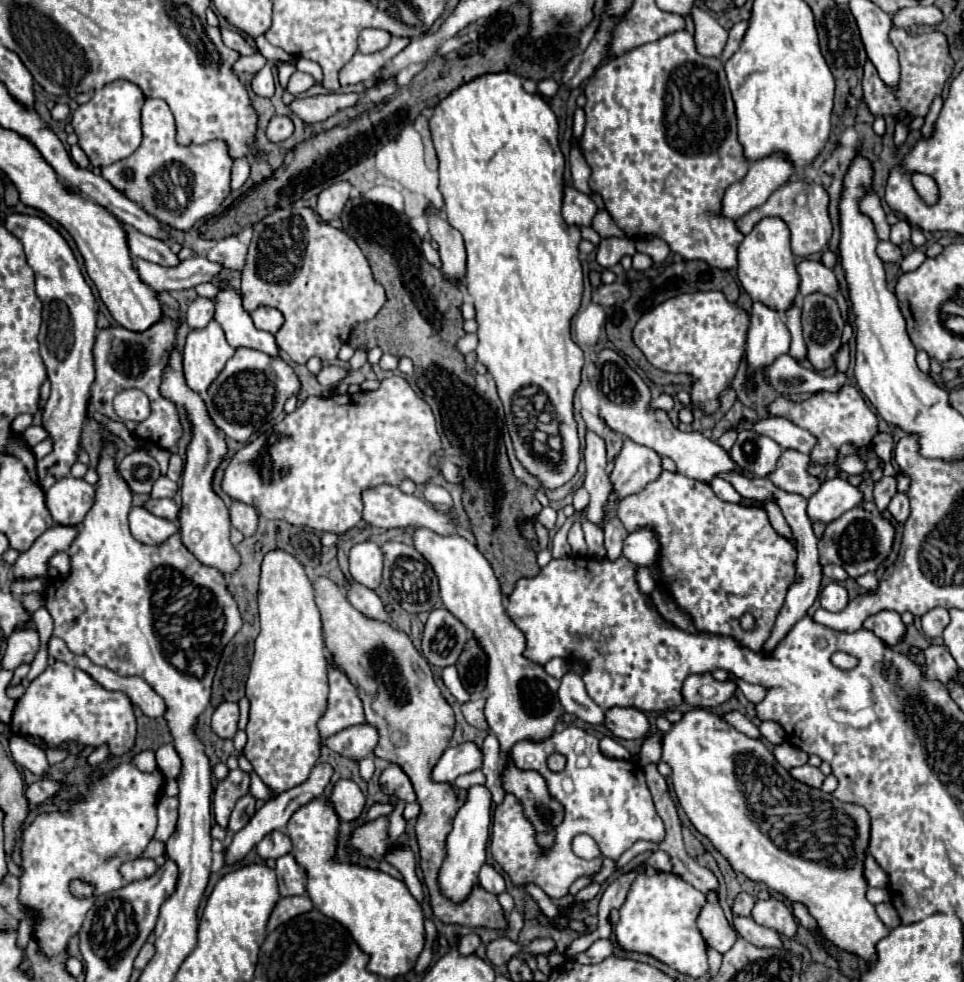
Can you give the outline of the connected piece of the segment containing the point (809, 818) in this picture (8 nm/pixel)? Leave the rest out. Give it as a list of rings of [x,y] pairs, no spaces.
[[[692,708],[688,712],[682,714],[682,720],[672,724],[672,728],[664,734],[664,752],[662,752],[662,760],[672,768],[672,784],[674,784],[674,792],[680,800],[680,806],[684,808],[684,812],[688,814],[690,822],[694,824],[694,828],[708,836],[712,840],[712,844],[716,846],[716,850],[722,852],[722,856],[732,864],[732,868],[736,872],[742,872],[744,876],[748,876],[750,880],[758,880],[758,882],[764,882],[768,888],[776,890],[776,892],[782,892],[790,902],[794,900],[800,900],[808,906],[810,914],[816,918],[822,934],[834,944],[838,946],[840,950],[846,950],[850,954],[856,954],[858,958],[862,958],[864,962],[868,964],[874,964],[876,962],[876,944],[878,940],[882,940],[886,934],[890,934],[890,930],[884,926],[884,922],[876,916],[876,910],[874,910],[874,904],[870,904],[866,900],[866,880],[862,876],[862,862],[864,862],[864,856],[866,856],[866,848],[868,848],[868,838],[870,838],[870,818],[868,818],[868,812],[862,808],[862,806],[854,806],[854,804],[846,804],[846,802],[840,802],[836,800],[832,794],[826,794],[822,790],[816,790],[816,788],[810,788],[802,782],[796,782],[790,772],[786,772],[774,758],[772,752],[768,752],[768,748],[762,744],[762,740],[752,740],[748,738],[746,734],[738,732],[736,728],[732,728],[730,724],[726,724],[724,720],[720,720],[714,712],[708,712],[704,708]]]

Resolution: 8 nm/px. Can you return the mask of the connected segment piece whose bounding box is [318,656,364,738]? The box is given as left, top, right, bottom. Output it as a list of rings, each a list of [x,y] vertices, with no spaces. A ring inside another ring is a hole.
[[[328,656],[328,708],[318,720],[318,732],[322,738],[334,736],[340,730],[364,722],[364,706],[358,696],[358,688],[350,682],[346,672]]]

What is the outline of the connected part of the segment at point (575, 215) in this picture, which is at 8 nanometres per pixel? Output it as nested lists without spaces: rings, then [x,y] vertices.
[[[576,188],[564,190],[564,204],[562,204],[562,216],[566,224],[570,226],[592,226],[592,220],[596,216],[596,204]]]

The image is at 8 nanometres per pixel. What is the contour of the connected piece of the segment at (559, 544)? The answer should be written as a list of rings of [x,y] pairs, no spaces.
[[[577,514],[568,517],[564,526],[556,532],[556,536],[552,540],[552,558],[568,558],[570,556],[570,544],[568,544],[567,535],[568,530],[577,520],[581,520],[581,517]]]

